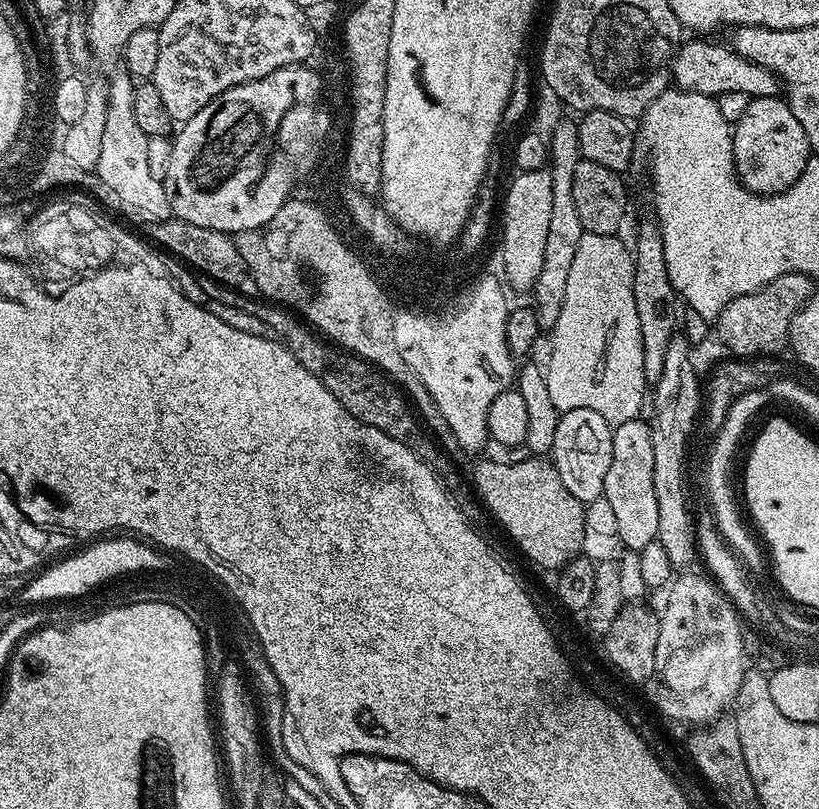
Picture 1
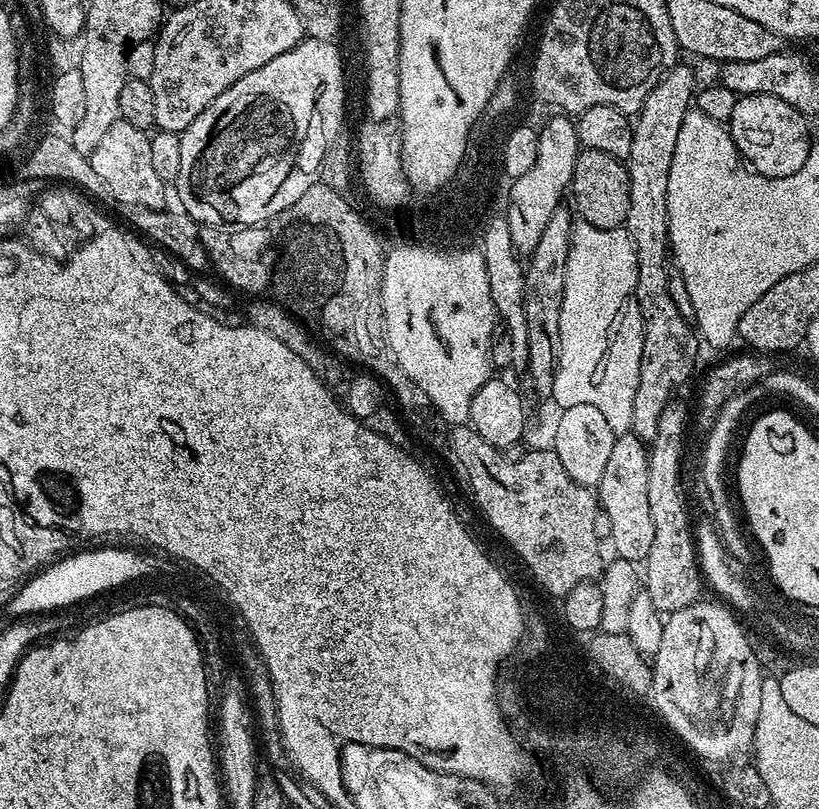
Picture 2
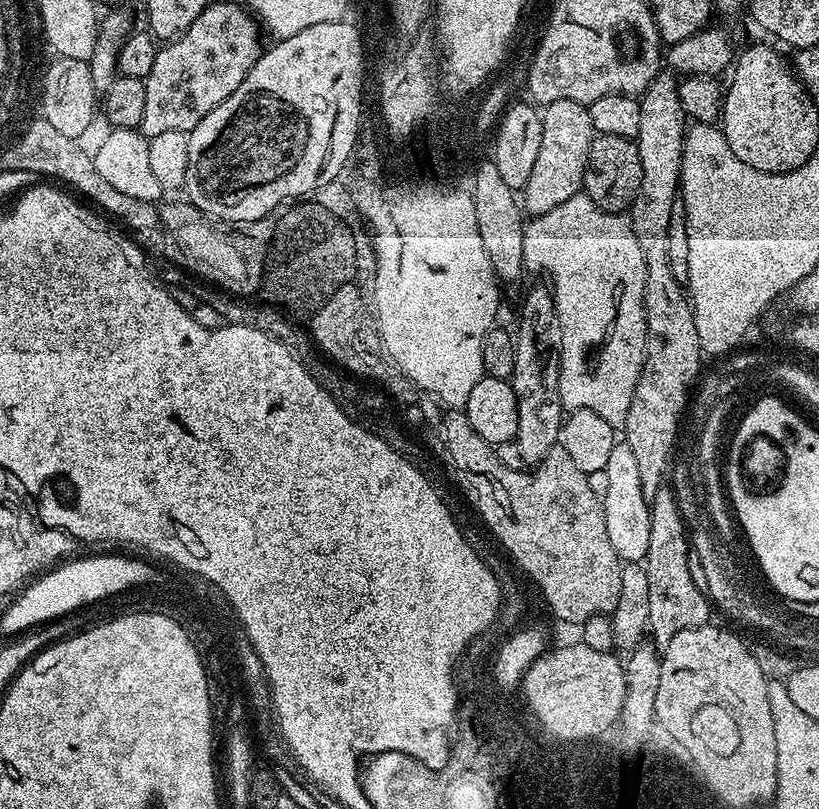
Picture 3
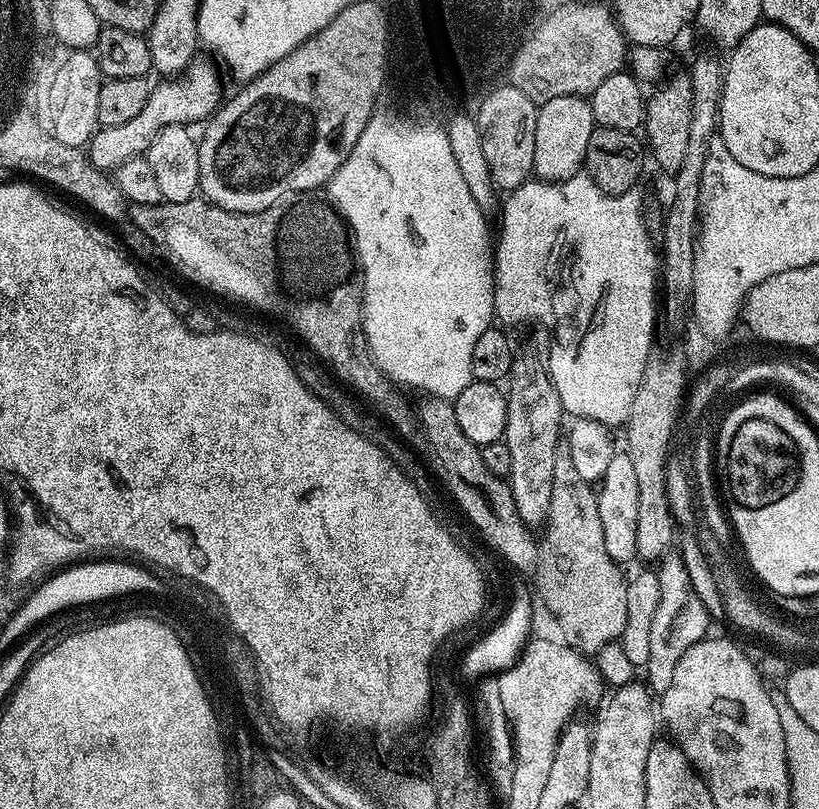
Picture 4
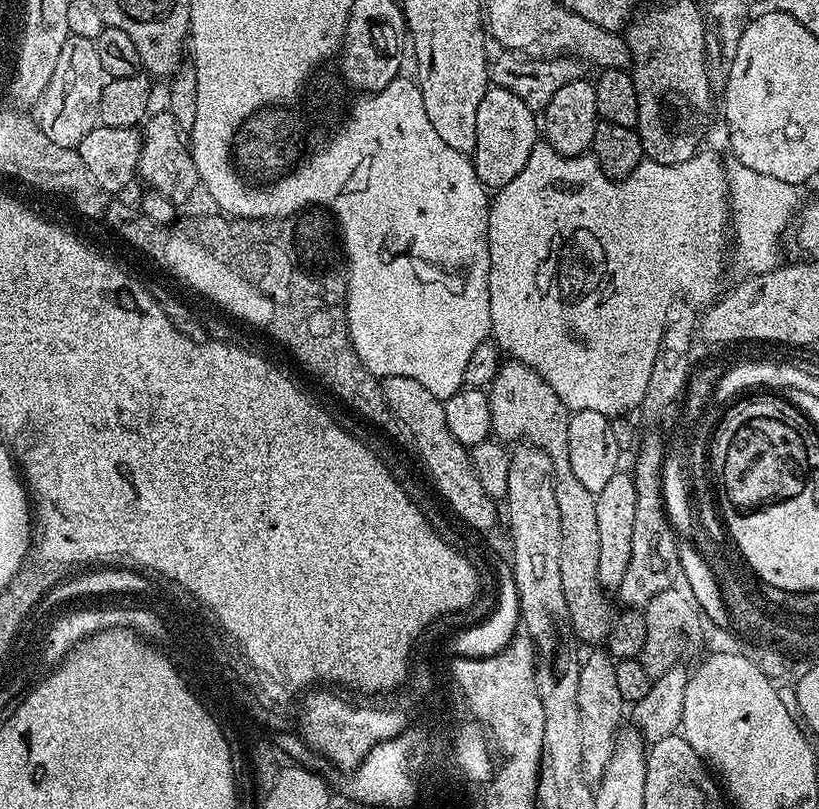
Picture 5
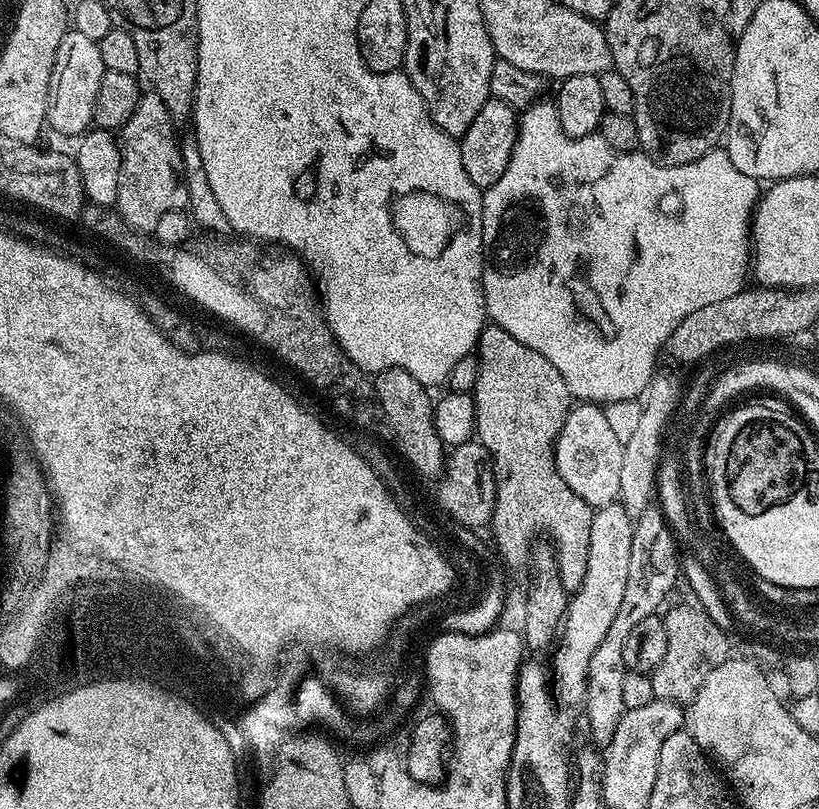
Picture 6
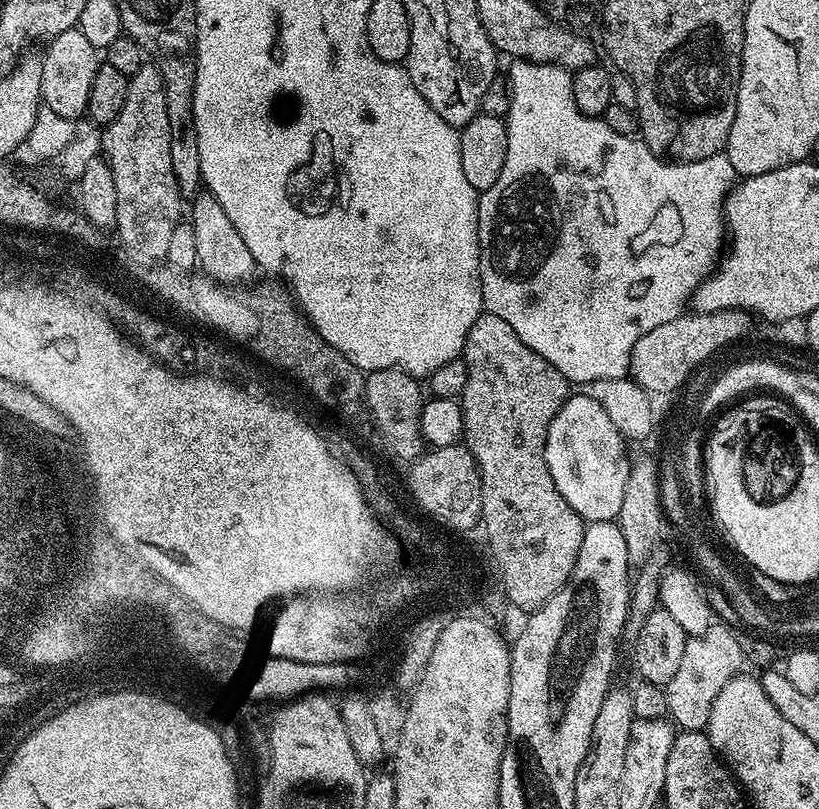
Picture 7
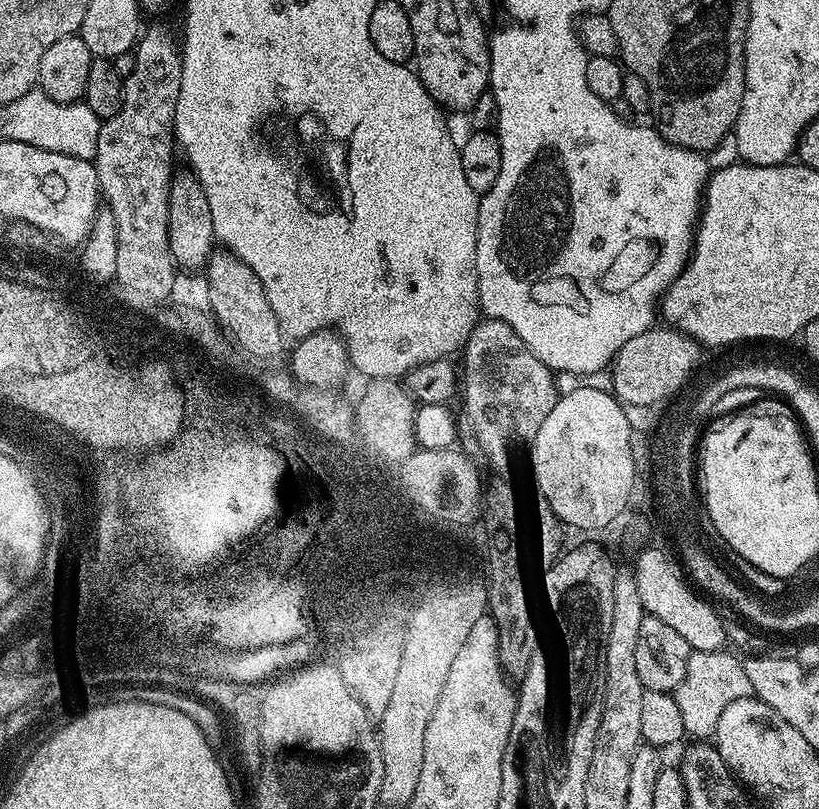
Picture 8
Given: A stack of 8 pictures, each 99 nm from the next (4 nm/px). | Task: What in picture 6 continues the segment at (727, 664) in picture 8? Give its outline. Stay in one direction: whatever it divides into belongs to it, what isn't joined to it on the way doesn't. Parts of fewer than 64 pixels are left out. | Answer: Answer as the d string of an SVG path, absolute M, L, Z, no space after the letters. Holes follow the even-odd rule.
M676 604L672 609L670 608L663 613L665 616L662 642L666 646L666 654L650 673L654 697L658 700L669 700L681 706L688 706L698 694L710 670L722 666L722 662L729 660L730 636L727 631L716 626L699 606L691 608L688 604Z

